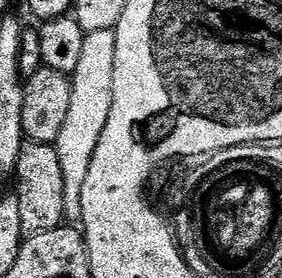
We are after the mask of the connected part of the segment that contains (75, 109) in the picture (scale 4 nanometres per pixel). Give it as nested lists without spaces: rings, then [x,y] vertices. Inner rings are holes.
[[[111,28],[86,35],[75,73],[75,87],[71,90],[71,110],[67,110],[67,122],[63,122],[63,130],[59,130],[55,145],[59,166],[63,170],[63,214],[73,226],[80,225],[83,218],[83,182],[91,170],[95,146],[99,146],[99,138],[103,138],[103,130],[111,114],[116,41],[117,33]]]

